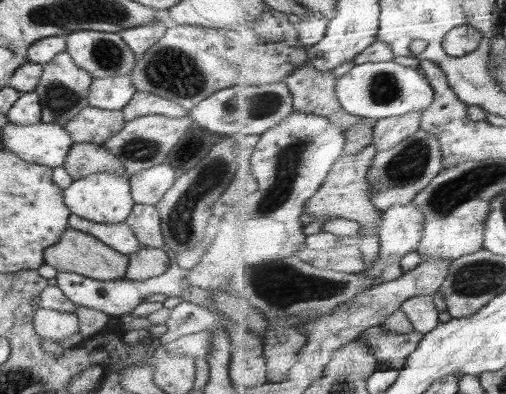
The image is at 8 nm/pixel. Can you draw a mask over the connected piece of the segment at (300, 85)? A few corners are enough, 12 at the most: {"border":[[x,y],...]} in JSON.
{"border":[[311,60],[286,82],[296,110],[347,130],[365,119],[344,109],[339,78]]}

